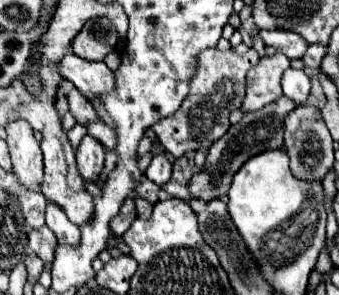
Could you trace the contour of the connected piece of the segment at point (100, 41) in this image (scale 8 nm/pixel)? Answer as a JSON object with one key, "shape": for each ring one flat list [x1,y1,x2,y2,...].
{"shape":[[97,17,89,19,81,33,73,39,73,53,87,61,103,61,119,43,117,29,111,25,109,19]]}

